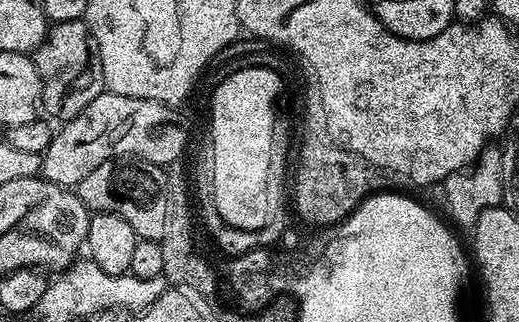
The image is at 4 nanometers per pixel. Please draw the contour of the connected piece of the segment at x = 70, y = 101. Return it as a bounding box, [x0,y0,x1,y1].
[32,20,105,121]

